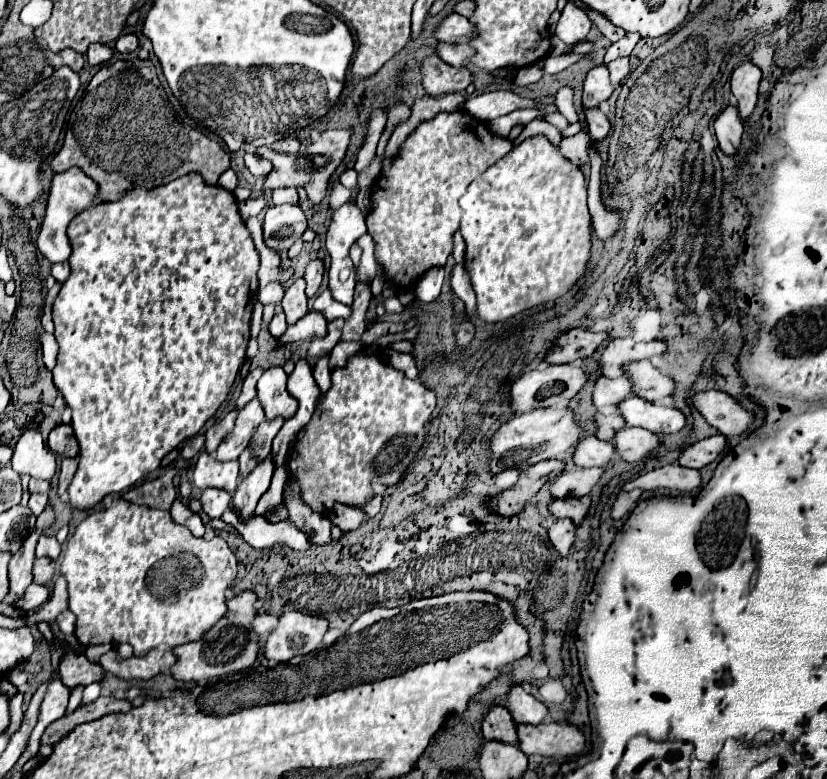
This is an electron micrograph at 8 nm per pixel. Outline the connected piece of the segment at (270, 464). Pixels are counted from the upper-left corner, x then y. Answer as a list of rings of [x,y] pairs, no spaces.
[[[268,453],[264,459],[258,459],[252,473],[240,481],[240,485],[232,495],[232,505],[240,511],[240,521],[252,519],[252,511],[262,493],[268,489],[272,473],[274,473],[274,457],[272,453]]]

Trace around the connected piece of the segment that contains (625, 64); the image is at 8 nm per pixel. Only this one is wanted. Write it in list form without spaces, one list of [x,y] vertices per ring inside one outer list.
[[[628,57],[614,59],[614,61],[610,61],[606,67],[608,67],[608,71],[610,71],[610,81],[612,81],[614,85],[620,85],[620,81],[630,73],[630,61],[628,61]]]

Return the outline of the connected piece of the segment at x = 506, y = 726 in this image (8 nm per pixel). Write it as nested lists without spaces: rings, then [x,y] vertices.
[[[494,705],[482,719],[482,735],[486,741],[496,739],[502,743],[514,743],[516,741],[516,723],[512,721],[508,709],[504,705]]]

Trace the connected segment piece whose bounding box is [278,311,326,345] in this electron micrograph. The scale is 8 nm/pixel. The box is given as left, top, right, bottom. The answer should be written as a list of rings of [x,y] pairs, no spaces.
[[[312,311],[308,315],[304,315],[298,323],[290,325],[286,329],[284,335],[280,335],[280,345],[286,345],[286,343],[292,343],[292,341],[298,341],[298,339],[312,339],[312,337],[324,337],[326,333],[326,319]]]

